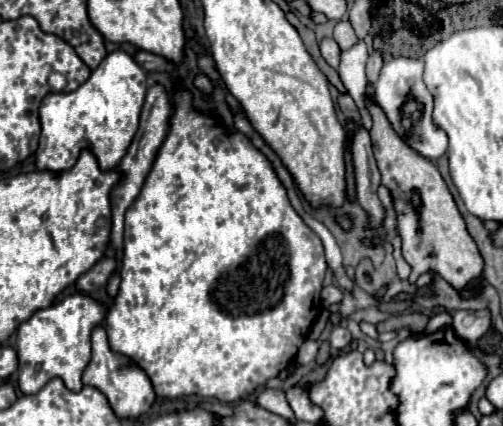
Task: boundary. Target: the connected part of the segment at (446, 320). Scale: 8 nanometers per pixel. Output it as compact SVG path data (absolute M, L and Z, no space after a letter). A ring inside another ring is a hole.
M446 313L446 315L436 315L436 317L430 319L430 323L428 323L428 327L426 327L426 333L434 333L434 331L438 331L438 329L450 325L450 323L452 323L452 321L450 321L450 313Z

